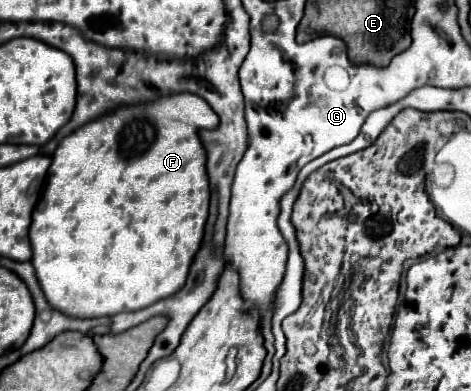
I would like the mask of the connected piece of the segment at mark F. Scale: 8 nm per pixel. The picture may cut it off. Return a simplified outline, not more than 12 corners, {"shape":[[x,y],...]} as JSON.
{"shape":[[195,94],[63,138],[31,264],[67,316],[183,288],[211,200]]}

